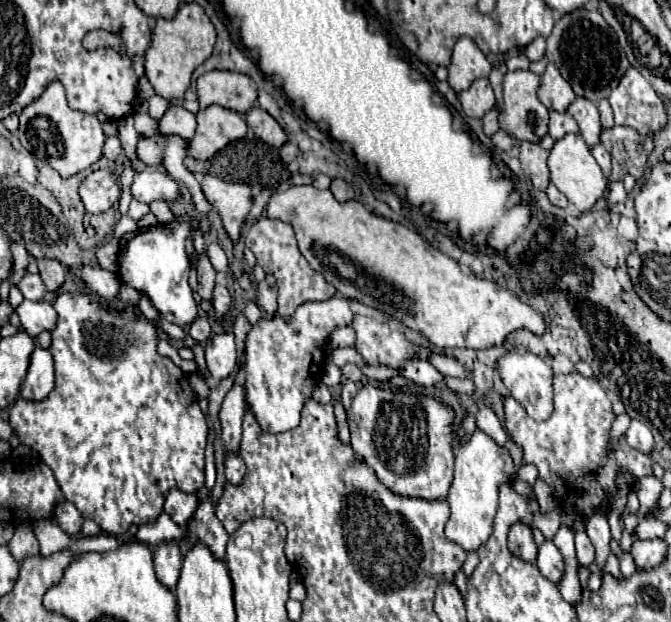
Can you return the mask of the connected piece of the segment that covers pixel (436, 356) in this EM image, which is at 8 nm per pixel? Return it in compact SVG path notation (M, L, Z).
M434 352L430 356L429 362L444 375L461 379L470 377L470 374L468 373L465 366L443 354Z

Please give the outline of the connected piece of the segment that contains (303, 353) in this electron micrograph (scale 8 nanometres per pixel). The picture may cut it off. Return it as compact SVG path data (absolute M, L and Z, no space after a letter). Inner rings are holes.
M336 296L332 300L324 302L304 302L296 308L292 318L262 318L252 326L246 338L246 358L244 358L244 390L246 390L246 406L252 410L254 418L260 424L260 430L278 434L286 432L298 426L300 422L300 410L306 400L312 398L312 392L316 384L320 382L322 370L324 370L324 346L330 336L330 332L336 326L348 326L352 322L352 310L348 306L348 300L338 300Z

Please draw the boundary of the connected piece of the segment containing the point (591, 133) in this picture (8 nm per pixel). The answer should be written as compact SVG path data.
M576 98L568 106L568 114L572 114L574 120L578 122L580 134L588 146L594 146L600 142L602 126L600 126L600 114L598 114L596 102L592 102L588 98Z

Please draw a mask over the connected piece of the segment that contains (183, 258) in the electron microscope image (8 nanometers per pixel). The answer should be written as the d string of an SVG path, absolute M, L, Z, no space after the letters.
M182 222L174 234L166 234L162 226L154 226L148 230L138 232L126 246L120 250L120 272L122 280L146 294L152 304L158 308L160 318L174 322L178 326L188 326L198 316L198 304L192 298L192 288L188 284L190 274L190 262L186 254L186 236L190 234L190 228L186 222Z

